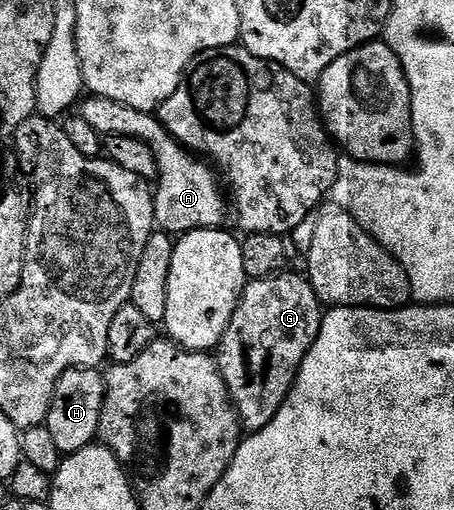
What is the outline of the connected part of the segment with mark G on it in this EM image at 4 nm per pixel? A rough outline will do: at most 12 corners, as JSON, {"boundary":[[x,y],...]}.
{"boundary":[[309,278],[247,281],[216,347],[238,420],[266,427],[322,327]]}

